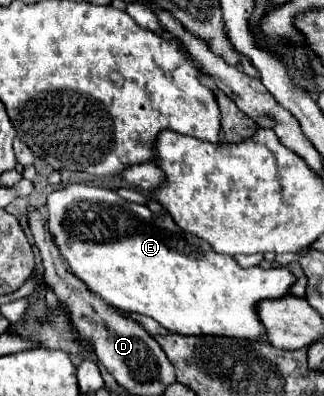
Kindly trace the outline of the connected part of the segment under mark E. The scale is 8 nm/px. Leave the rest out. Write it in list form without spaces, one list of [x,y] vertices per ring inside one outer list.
[[[65,185],[63,189],[53,191],[47,197],[47,227],[49,227],[49,231],[51,231],[53,239],[55,239],[55,245],[61,251],[63,259],[71,267],[71,273],[75,277],[79,277],[87,285],[87,289],[91,293],[99,295],[103,301],[107,301],[109,305],[113,305],[119,311],[149,315],[149,317],[157,319],[165,329],[173,331],[173,333],[179,333],[179,335],[225,335],[225,337],[235,337],[235,339],[259,339],[259,337],[265,335],[265,327],[261,325],[261,321],[259,321],[259,317],[255,313],[255,303],[261,301],[261,299],[283,297],[283,295],[287,295],[287,289],[295,283],[295,277],[285,267],[271,267],[271,269],[261,269],[261,267],[243,269],[243,267],[239,267],[231,257],[215,253],[205,241],[199,241],[195,235],[185,233],[167,213],[163,213],[161,217],[157,217],[155,213],[149,211],[149,207],[137,205],[137,203],[129,203],[129,201],[125,201],[123,197],[119,197],[111,189],[89,187],[89,185]]]

